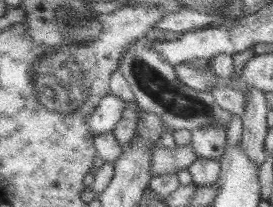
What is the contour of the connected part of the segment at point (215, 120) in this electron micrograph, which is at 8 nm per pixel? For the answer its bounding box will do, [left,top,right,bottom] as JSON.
[120,38,234,132]

